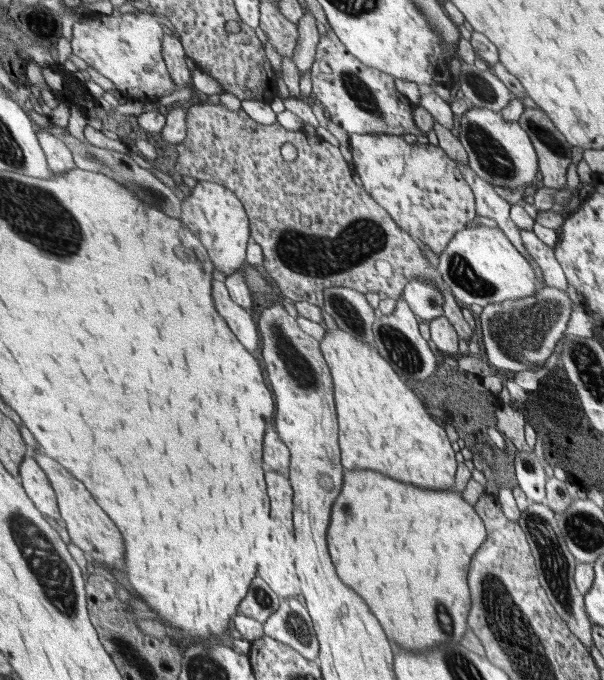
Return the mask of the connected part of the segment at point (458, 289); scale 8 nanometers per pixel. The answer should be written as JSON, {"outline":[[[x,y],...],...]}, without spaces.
{"outline":[[[472,223],[458,232],[443,254],[439,254],[439,272],[444,283],[465,304],[485,307],[505,300],[519,300],[535,296],[539,289],[535,268],[511,242],[506,232],[497,227]]]}

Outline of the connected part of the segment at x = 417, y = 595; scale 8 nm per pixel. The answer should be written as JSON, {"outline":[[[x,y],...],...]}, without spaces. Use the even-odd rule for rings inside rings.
{"outline":[[[346,471],[342,493],[335,501],[331,524],[328,530],[328,545],[338,575],[370,605],[371,612],[374,612],[375,617],[382,624],[393,645],[407,648],[407,650],[431,650],[431,648],[435,648],[439,644],[445,644],[445,642],[461,642],[465,632],[467,632],[467,626],[469,626],[467,624],[467,616],[471,614],[472,610],[471,586],[467,584],[468,572],[471,572],[473,554],[477,554],[477,551],[487,540],[488,530],[486,529],[486,524],[482,516],[476,511],[475,505],[471,506],[471,504],[463,500],[461,492],[456,490],[419,488],[415,487],[415,485],[405,484],[402,481],[397,482],[393,478],[389,480],[389,478],[391,477],[376,471]],[[443,608],[447,608],[447,612],[451,612],[449,616],[451,616],[453,632],[451,632],[451,625],[442,624],[443,622],[439,620],[439,612],[443,612]]]}

